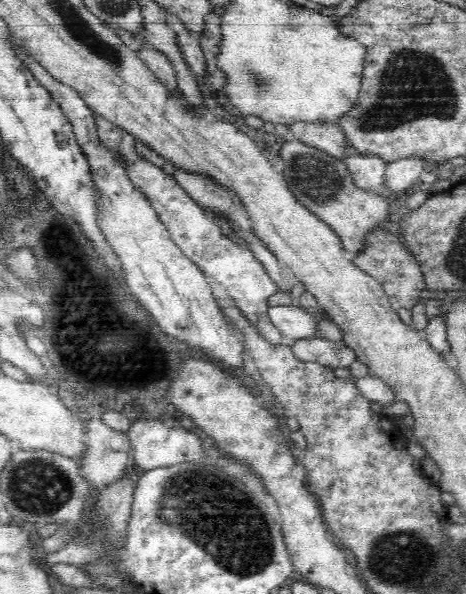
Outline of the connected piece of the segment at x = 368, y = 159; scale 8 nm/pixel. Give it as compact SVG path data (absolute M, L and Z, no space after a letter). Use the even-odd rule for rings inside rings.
M350 151L347 168L361 189L382 191L385 187L385 170L388 162L376 154Z

